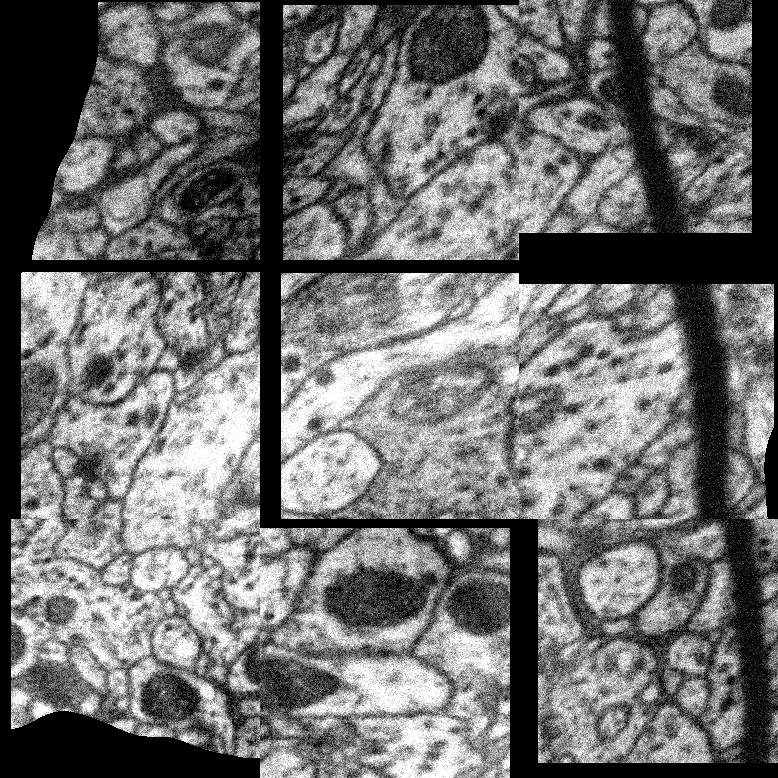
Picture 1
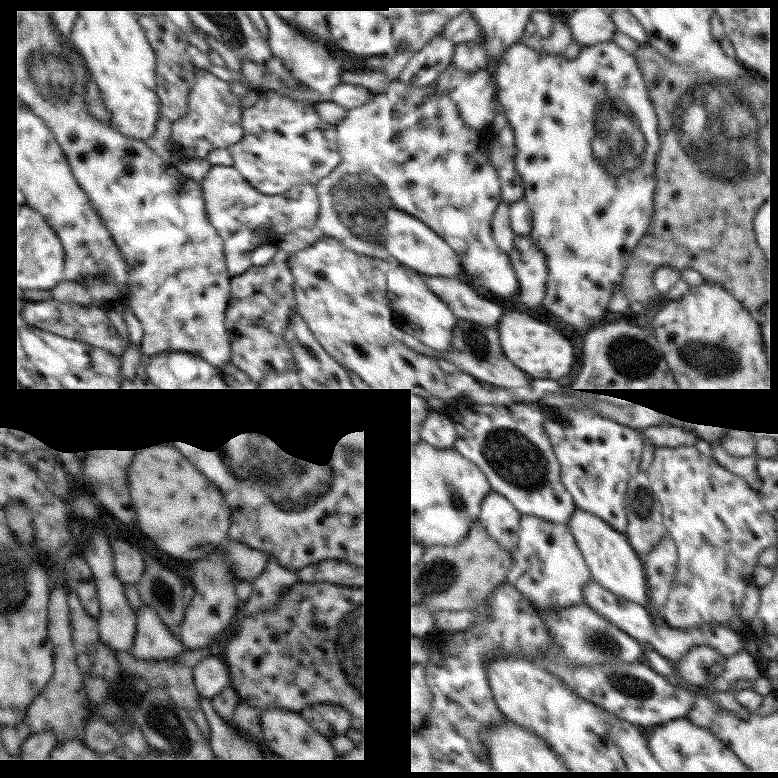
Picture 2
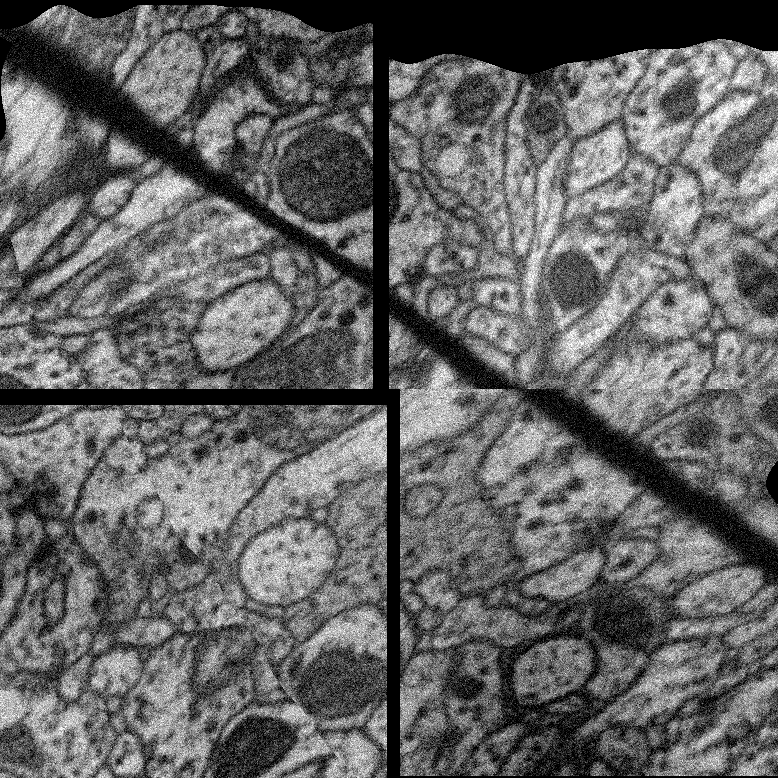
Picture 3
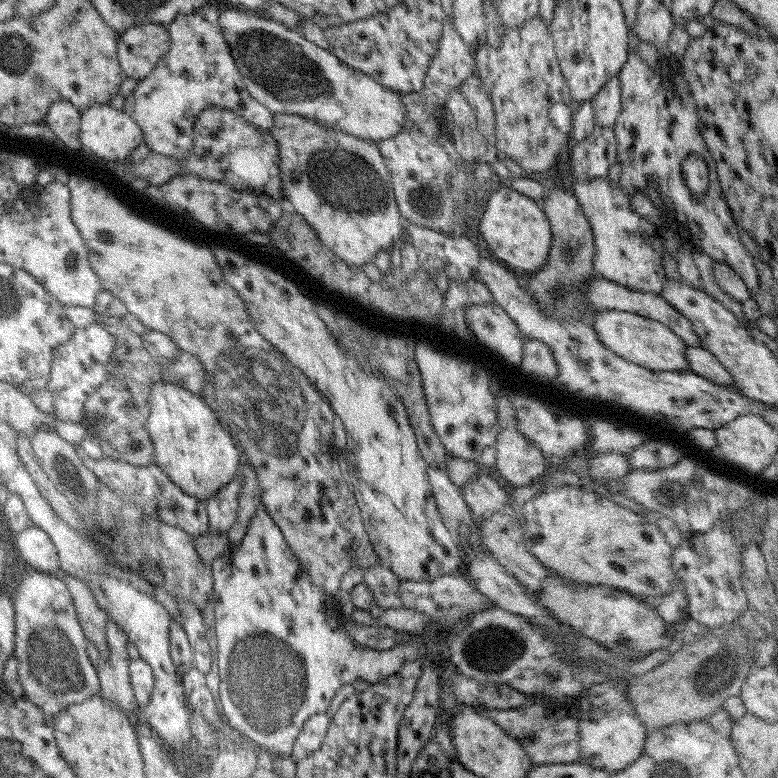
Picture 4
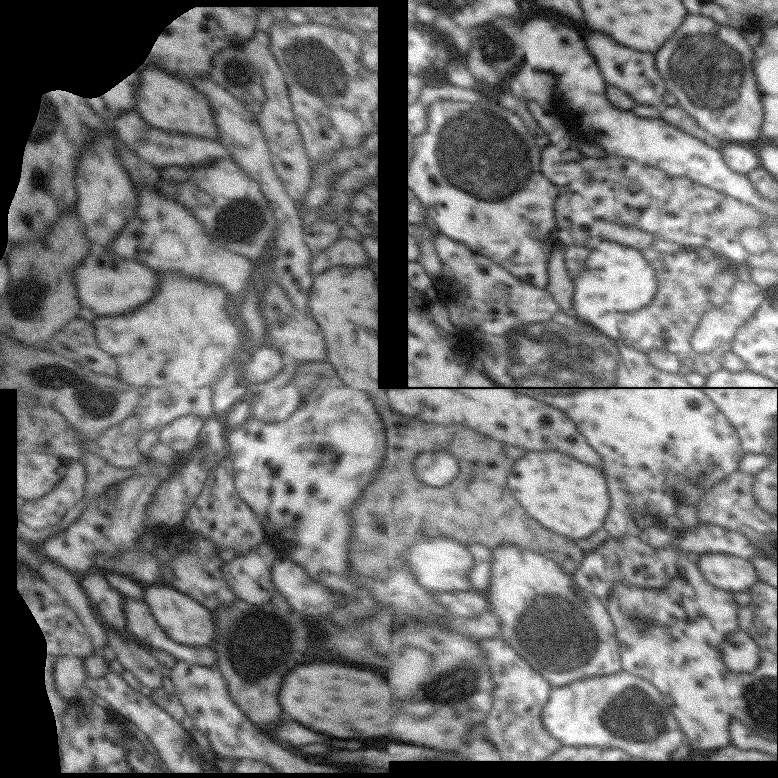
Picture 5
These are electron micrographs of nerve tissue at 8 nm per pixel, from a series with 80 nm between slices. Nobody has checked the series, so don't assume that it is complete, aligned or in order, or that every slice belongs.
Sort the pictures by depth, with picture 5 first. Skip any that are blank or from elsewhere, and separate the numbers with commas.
5, 3, 4, 1, 2

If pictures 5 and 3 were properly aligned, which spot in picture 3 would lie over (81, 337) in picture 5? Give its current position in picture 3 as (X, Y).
(730, 348)

